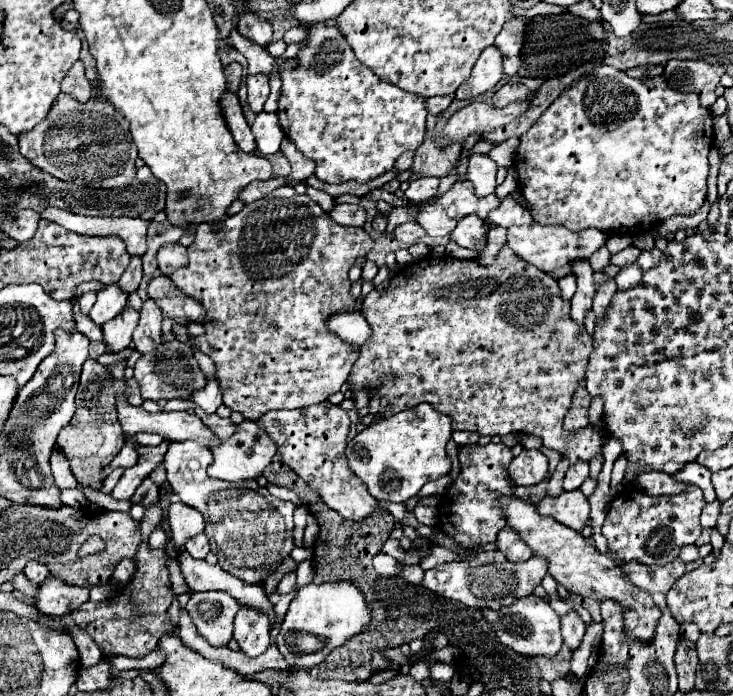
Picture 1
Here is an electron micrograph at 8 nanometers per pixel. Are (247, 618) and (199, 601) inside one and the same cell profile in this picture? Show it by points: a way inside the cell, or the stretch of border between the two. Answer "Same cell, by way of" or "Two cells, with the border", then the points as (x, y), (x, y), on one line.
Two cells, with the border (233, 637), (234, 620), (237, 616), (237, 613), (240, 611), (241, 607)

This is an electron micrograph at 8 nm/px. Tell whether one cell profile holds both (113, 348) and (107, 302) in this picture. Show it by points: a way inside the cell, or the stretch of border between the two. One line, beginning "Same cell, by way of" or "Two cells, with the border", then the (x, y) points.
Two cells, with the border (102, 327), (106, 322), (109, 322), (110, 320), (112, 320), (112, 318), (118, 316), (120, 312), (123, 312), (123, 310)

